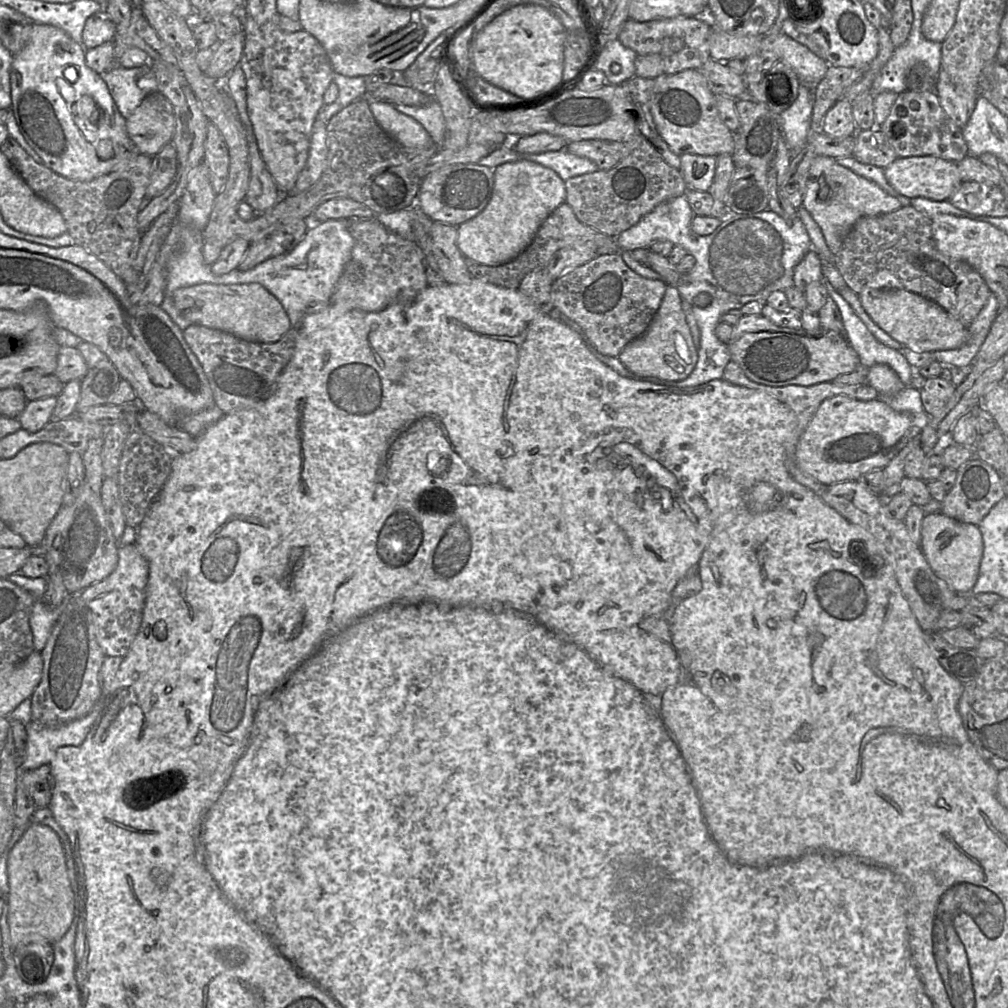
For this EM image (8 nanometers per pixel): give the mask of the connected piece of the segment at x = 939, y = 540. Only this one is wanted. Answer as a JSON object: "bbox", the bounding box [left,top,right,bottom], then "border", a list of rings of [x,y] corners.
{"bbox":[920,513,984,594],"border":[[[940,513],[926,514],[922,521],[920,548],[935,574],[957,594],[971,594],[978,579],[984,545],[978,525],[963,523]]]}

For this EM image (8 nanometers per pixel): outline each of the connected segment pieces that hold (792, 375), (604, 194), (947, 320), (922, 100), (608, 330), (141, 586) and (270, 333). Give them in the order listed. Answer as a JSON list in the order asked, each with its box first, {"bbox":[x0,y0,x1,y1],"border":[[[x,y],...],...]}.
[{"bbox":[727,315,861,387],"border":[[[742,315],[733,327],[727,344],[731,360],[735,361],[753,382],[782,387],[787,385],[811,386],[832,382],[842,374],[861,367],[860,359],[846,338],[833,331],[806,331],[780,327],[762,315]]]},{"bbox":[565,133,688,237],"border":[[[640,133],[628,141],[606,141],[611,147],[611,154],[618,158],[616,166],[609,170],[597,170],[569,178],[565,182],[566,201],[573,209],[577,219],[599,232],[616,237],[629,229],[659,204],[684,195],[688,186],[680,169],[670,166],[655,147]]]},{"bbox":[859,289,968,352],"border":[[[864,289],[859,295],[861,304],[872,320],[894,340],[916,352],[935,352],[960,348],[968,339],[968,328],[932,300],[901,289]]]},{"bbox":[879,91,969,163],"border":[[[935,91],[899,93],[879,128],[898,157],[933,155],[957,163],[969,155],[962,129],[946,114]]]},{"bbox":[552,253,668,356],"border":[[[620,253],[603,254],[564,272],[552,284],[552,301],[583,332],[599,353],[618,356],[650,325],[668,284],[642,277],[630,269]]]},{"bbox":[80,542,148,656],"border":[[[134,542],[118,547],[117,566],[108,577],[80,592],[81,600],[92,615],[96,639],[105,656],[127,654],[141,626],[148,576],[148,562]]]},{"bbox":[173,283,291,343],"border":[[[257,283],[199,284],[179,288],[173,293],[173,301],[179,314],[190,324],[220,330],[246,341],[274,343],[291,328],[289,317],[280,302]]]}]

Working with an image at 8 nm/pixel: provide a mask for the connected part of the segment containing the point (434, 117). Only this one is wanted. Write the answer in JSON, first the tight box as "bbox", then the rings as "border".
{"bbox":[393,100,446,147],"border":[[[436,100],[427,106],[393,104],[395,109],[417,120],[429,133],[432,140],[441,147],[446,133],[446,122],[441,107]]]}

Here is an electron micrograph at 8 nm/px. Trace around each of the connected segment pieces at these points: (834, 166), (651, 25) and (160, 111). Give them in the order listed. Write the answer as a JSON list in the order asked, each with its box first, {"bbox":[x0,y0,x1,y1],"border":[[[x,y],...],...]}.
[{"bbox":[802,155,902,255],"border":[[[817,155],[812,161],[802,205],[821,228],[833,255],[838,253],[845,237],[860,218],[890,213],[902,207],[896,197],[889,195],[875,182],[839,165],[836,159],[825,155]]]},{"bbox":[618,16,711,74],"border":[[[678,16],[647,22],[629,18],[622,26],[618,39],[638,55],[659,55],[663,60],[664,73],[675,74],[686,69],[699,70],[711,58],[711,30],[711,22],[703,17]]]},{"bbox":[126,91,175,157],"border":[[[158,91],[147,95],[127,119],[126,129],[139,154],[154,157],[173,138],[175,118],[171,103]]]}]

